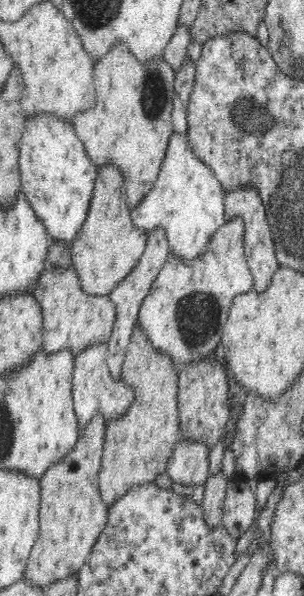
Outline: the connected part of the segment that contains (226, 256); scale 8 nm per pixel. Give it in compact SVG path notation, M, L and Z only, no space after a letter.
M234 218L231 222L225 222L209 239L208 251L197 260L185 262L171 252L168 263L165 263L157 279L153 281L147 297L143 299L138 311L137 325L145 332L151 345L158 351L166 353L177 368L219 352L217 345L222 340L233 299L253 289L254 277L244 255L243 238L243 220Z

